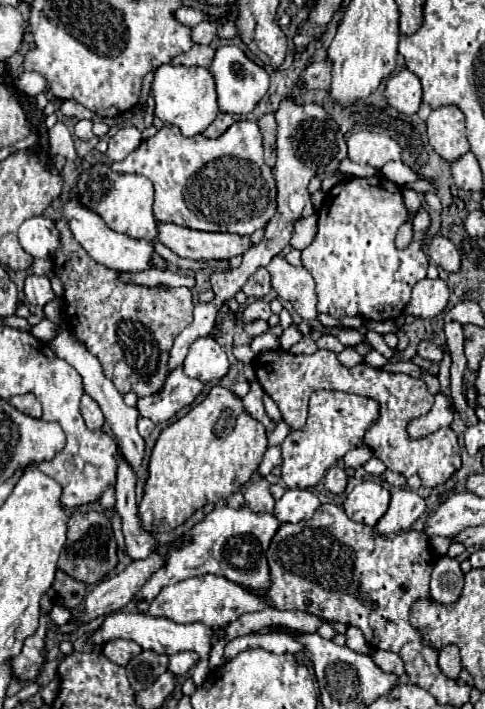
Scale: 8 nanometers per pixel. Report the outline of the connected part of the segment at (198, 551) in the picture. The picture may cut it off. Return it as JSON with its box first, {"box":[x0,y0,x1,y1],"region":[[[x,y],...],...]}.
{"box":[136,506,280,600],"region":[[[228,506],[214,508],[210,514],[204,516],[202,522],[198,522],[188,536],[192,542],[188,546],[182,546],[178,550],[170,550],[166,566],[162,566],[158,572],[150,576],[150,580],[140,588],[136,600],[154,600],[158,592],[168,586],[176,584],[180,580],[186,580],[190,576],[200,576],[200,574],[214,574],[214,576],[224,576],[230,582],[240,584],[248,592],[256,596],[268,598],[270,590],[270,568],[268,560],[260,558],[262,552],[268,550],[270,540],[274,532],[280,528],[280,522],[276,520],[274,514],[256,514],[248,506],[234,510]]]}

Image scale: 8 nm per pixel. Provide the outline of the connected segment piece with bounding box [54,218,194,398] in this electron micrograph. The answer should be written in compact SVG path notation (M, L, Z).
M62 218L56 220L56 228L60 232L60 246L54 256L54 274L64 284L64 304L66 304L64 324L78 336L78 340L88 348L88 352L100 360L104 376L112 380L112 384L120 394L136 392L142 398L142 396L160 392L168 376L166 360L168 360L170 344L192 320L194 302L192 302L190 288L184 288L184 286L150 288L150 286L136 286L132 282L122 282L118 278L118 272L98 264L96 260L90 260L90 256L82 252L82 246L70 236L70 230L66 228L66 222Z

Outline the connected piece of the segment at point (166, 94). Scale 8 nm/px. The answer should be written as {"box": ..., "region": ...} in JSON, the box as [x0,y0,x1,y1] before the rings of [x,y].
{"box":[152,64,218,136],"region":[[[162,64],[154,70],[152,94],[154,94],[154,114],[162,122],[178,126],[184,136],[194,136],[204,132],[218,116],[214,78],[206,68]]]}

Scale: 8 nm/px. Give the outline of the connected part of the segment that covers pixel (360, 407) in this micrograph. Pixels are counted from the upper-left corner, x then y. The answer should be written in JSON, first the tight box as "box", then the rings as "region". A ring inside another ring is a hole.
{"box":[282,390,378,488],"region":[[[316,390],[310,396],[308,418],[300,430],[292,430],[282,442],[282,480],[288,488],[310,488],[316,486],[326,470],[344,458],[348,450],[362,446],[366,430],[378,420],[378,402],[374,398]]]}

